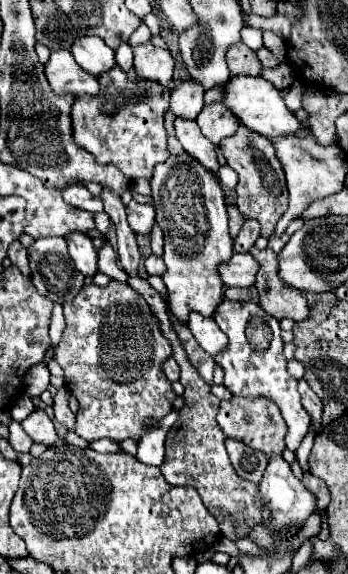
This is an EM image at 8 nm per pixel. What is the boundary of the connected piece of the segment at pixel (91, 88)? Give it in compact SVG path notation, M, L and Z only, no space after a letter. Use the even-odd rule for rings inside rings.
M55 50L51 52L49 62L45 64L45 76L51 84L51 90L55 94L97 94L99 92L99 80L95 76L89 76L81 66L73 60L69 50Z

